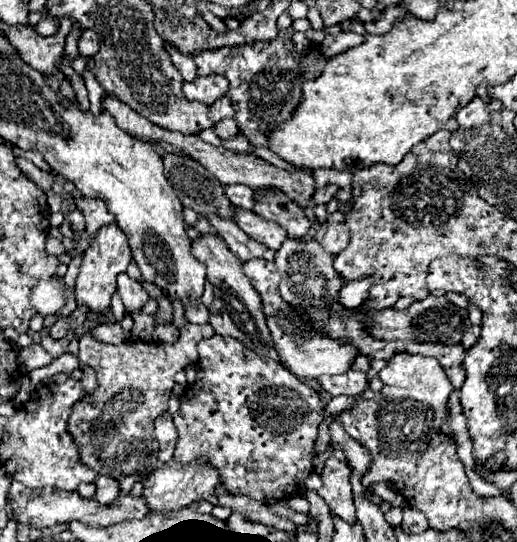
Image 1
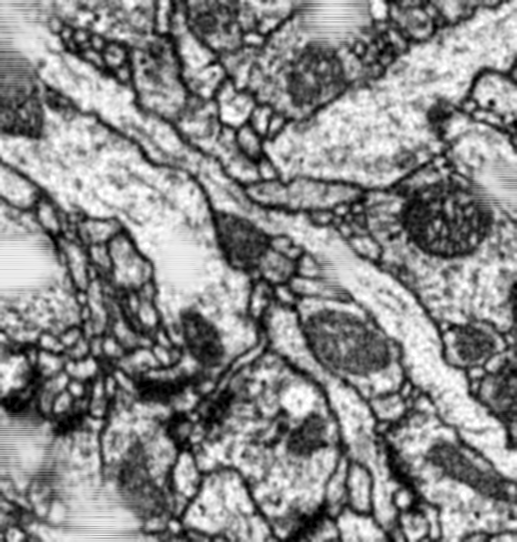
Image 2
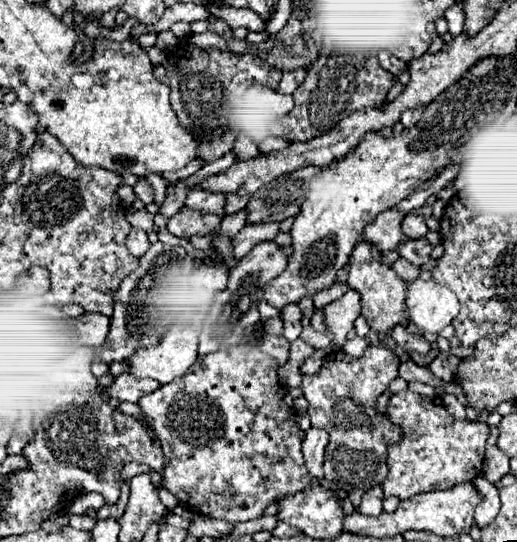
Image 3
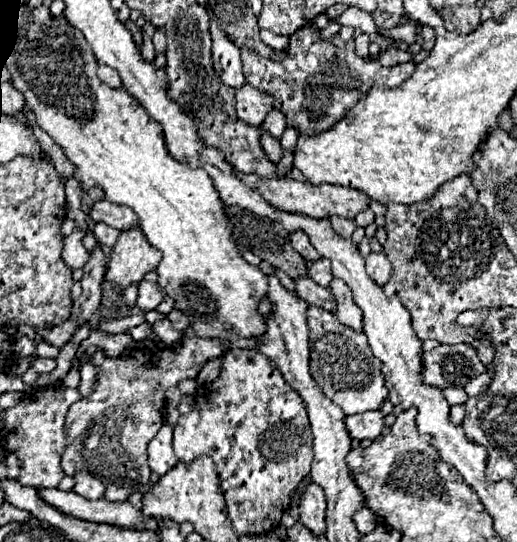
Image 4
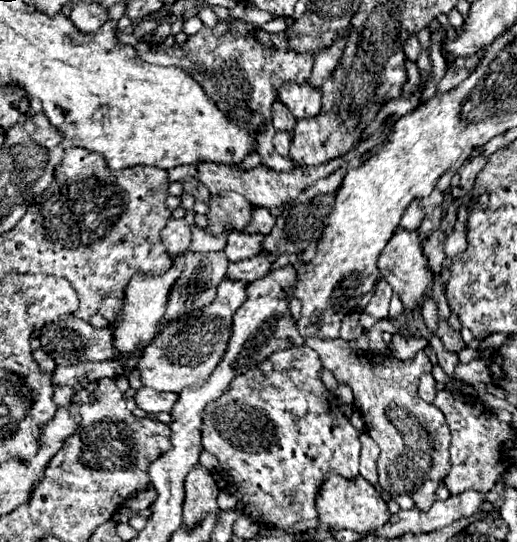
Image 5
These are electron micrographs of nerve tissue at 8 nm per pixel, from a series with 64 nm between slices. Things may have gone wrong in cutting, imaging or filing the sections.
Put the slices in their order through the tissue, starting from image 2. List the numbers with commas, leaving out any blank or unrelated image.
2, 4, 5, 1, 3

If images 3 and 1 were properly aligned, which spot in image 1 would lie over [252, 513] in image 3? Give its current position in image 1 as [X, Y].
[233, 490]

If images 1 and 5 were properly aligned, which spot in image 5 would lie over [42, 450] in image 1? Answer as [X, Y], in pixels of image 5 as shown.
[474, 452]

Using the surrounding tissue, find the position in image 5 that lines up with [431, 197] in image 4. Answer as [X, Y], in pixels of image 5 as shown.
[114, 163]

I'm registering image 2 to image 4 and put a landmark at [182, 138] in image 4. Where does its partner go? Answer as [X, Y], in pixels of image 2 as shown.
[160, 148]

